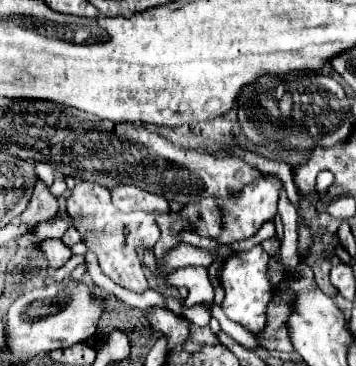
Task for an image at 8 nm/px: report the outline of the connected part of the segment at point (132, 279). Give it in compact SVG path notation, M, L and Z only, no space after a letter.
M77 181L77 185L73 187L67 199L67 215L71 217L73 227L81 233L87 249L97 255L99 265L107 277L137 293L149 289L143 273L141 253L153 249L155 241L159 239L159 225L155 225L155 215L139 217L137 213L121 213L113 207L107 187L87 181Z

